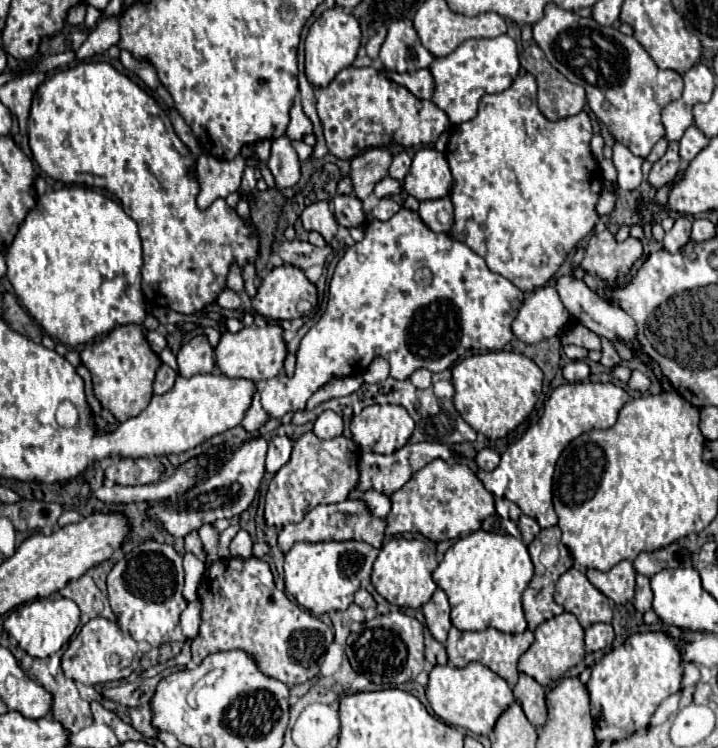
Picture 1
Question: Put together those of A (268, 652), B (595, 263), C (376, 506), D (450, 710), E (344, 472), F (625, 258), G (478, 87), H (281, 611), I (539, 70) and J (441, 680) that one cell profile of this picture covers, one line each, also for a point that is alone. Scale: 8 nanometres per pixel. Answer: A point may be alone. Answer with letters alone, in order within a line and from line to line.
A H
B F
C
D J
E
G
I

